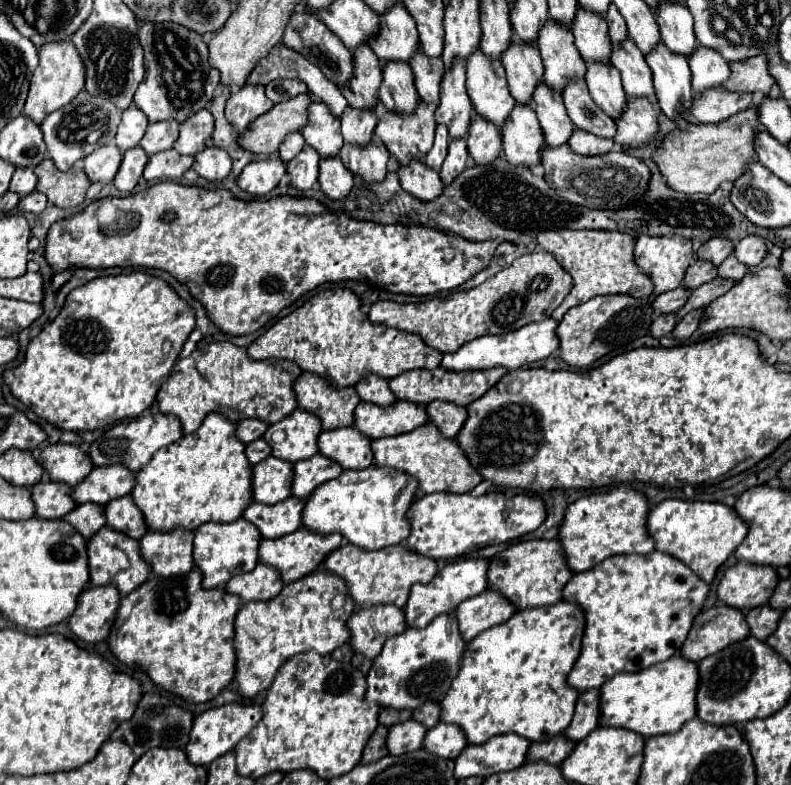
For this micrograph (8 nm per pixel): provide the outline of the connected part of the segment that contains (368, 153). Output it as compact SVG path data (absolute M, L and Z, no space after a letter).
M344 144L340 158L344 166L364 184L380 184L386 176L388 150L382 144L368 144L368 148L352 148L350 144Z

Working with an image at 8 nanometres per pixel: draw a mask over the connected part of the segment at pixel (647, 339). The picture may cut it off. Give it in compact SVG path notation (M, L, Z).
M614 294L614 296L596 296L580 306L570 308L562 322L556 328L560 340L560 360L574 368L588 368L602 356L620 350L620 354L636 350L636 348L672 348L682 342L674 340L672 336L652 338L650 324L652 324L652 298L632 298L628 294Z

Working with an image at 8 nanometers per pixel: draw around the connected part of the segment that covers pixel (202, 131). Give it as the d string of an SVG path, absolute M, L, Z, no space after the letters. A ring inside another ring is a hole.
M200 110L180 124L180 138L174 144L174 150L180 154L196 156L206 148L206 140L212 136L214 116L208 110Z

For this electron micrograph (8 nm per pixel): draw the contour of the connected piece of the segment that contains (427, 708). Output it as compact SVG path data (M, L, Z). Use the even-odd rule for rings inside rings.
M428 702L420 708L416 708L416 712L412 712L412 720L424 724L426 728L432 728L438 724L438 716L440 716L440 706L436 702Z

